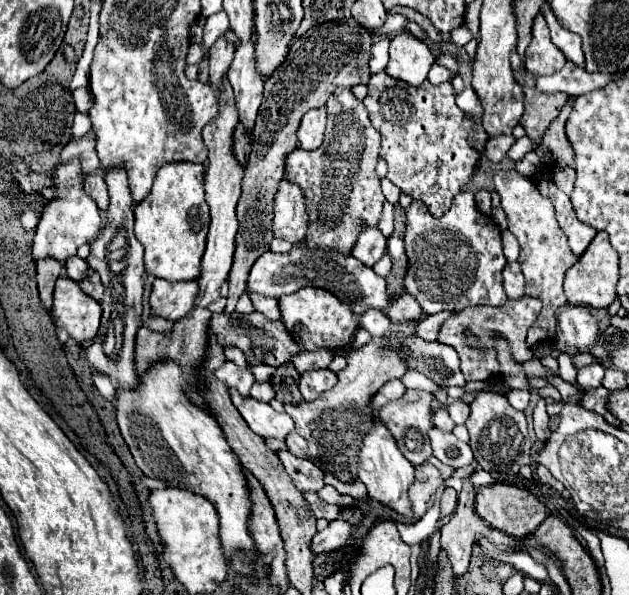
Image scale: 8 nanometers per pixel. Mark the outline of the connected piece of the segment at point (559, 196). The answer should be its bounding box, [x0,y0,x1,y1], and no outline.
[536,169,596,257]

